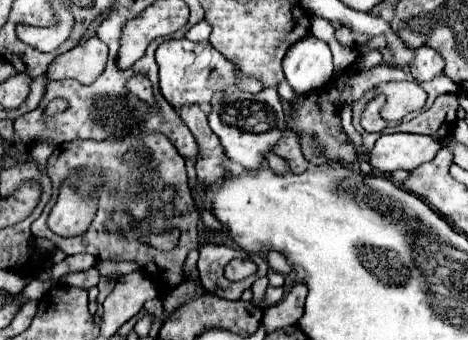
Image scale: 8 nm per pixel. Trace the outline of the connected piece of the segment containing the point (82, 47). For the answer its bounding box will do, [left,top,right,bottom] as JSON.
[47,36,107,84]

